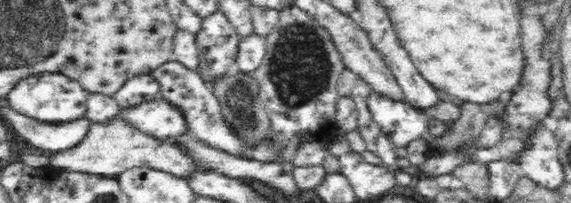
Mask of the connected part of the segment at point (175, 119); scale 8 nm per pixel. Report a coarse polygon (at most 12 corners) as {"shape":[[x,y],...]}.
{"shape":[[162,98],[119,108],[118,116],[163,140],[187,130]]}

